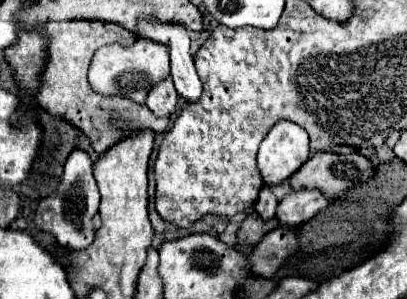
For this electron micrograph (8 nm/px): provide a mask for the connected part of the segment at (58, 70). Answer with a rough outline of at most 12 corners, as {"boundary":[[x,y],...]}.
{"boundary":[[48,21],[40,107],[86,133],[98,155],[166,131],[146,105],[104,103],[86,73],[94,51],[130,47],[102,21]]}

